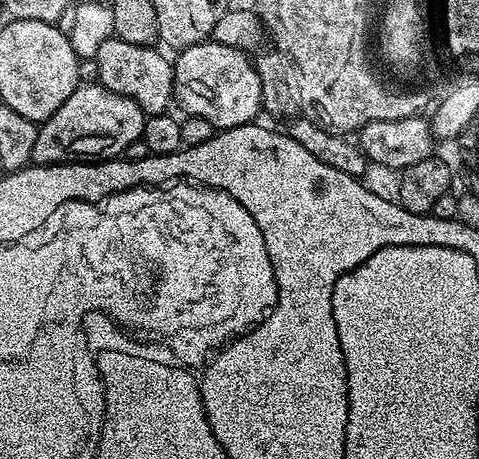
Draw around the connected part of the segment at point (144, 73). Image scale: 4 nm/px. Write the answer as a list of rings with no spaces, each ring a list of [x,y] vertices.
[[[113,35],[102,43],[96,54],[95,61],[99,67],[100,85],[110,89],[111,92],[118,93],[120,96],[130,97],[131,100],[134,100],[142,108],[145,116],[163,115],[169,110],[174,99],[173,62],[170,59],[167,60],[158,52],[157,48],[132,45],[132,43],[126,43],[126,41],[122,41]]]

